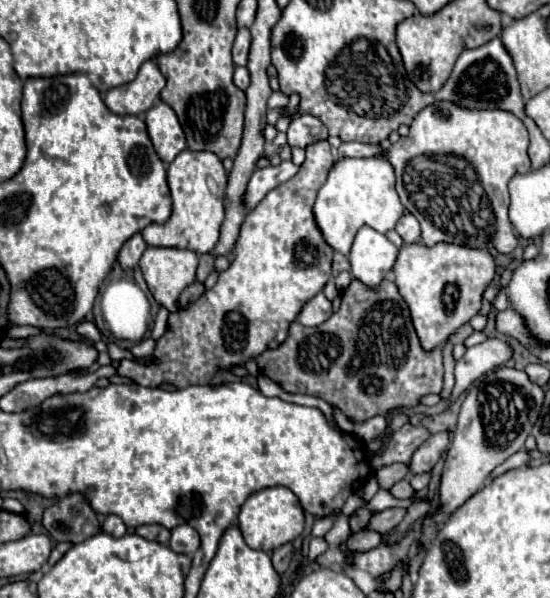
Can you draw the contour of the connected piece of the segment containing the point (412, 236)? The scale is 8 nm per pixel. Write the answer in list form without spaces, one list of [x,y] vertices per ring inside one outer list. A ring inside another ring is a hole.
[[[403,214],[395,226],[395,230],[399,232],[399,236],[403,238],[405,244],[411,244],[411,242],[419,242],[421,240],[421,230],[419,230],[419,222],[413,214]]]

